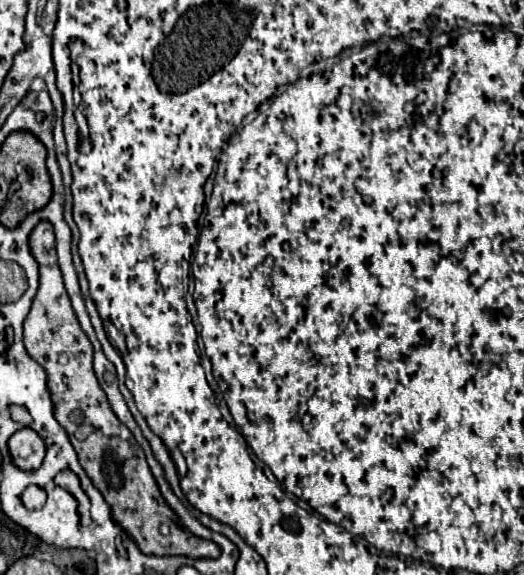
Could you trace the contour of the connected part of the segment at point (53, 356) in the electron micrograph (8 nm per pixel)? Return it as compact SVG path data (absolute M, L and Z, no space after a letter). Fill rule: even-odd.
M40 221L32 229L30 253L40 267L40 287L32 301L30 313L24 319L24 345L28 355L46 369L48 387L54 397L54 415L66 429L86 475L110 505L114 523L124 529L146 555L186 555L206 559L220 557L220 547L214 541L192 535L180 523L178 515L168 507L146 463L144 451L134 441L128 427L122 425L110 409L106 393L102 391L92 369L92 343L80 329L76 313L70 305L70 297L64 289L50 221Z

